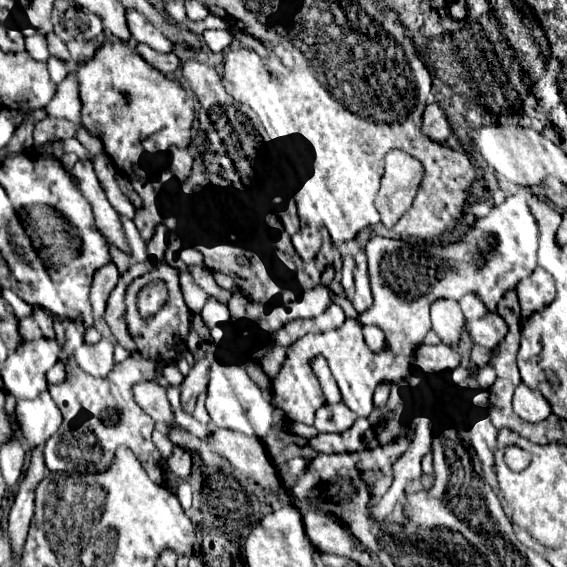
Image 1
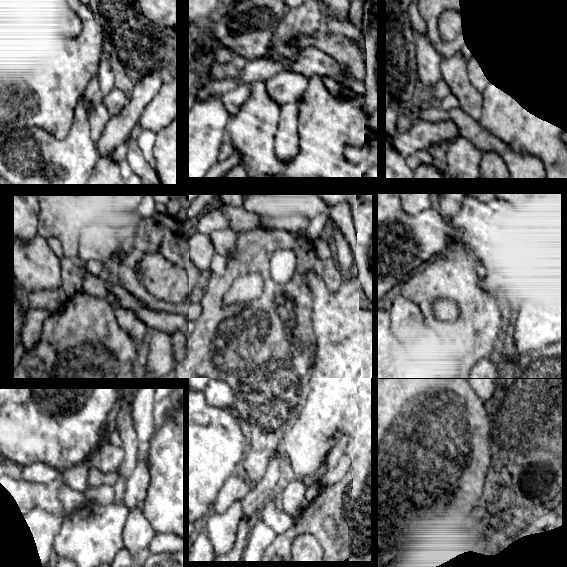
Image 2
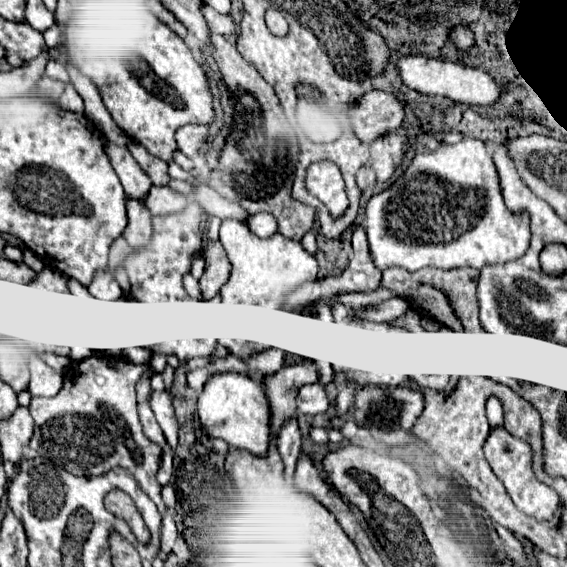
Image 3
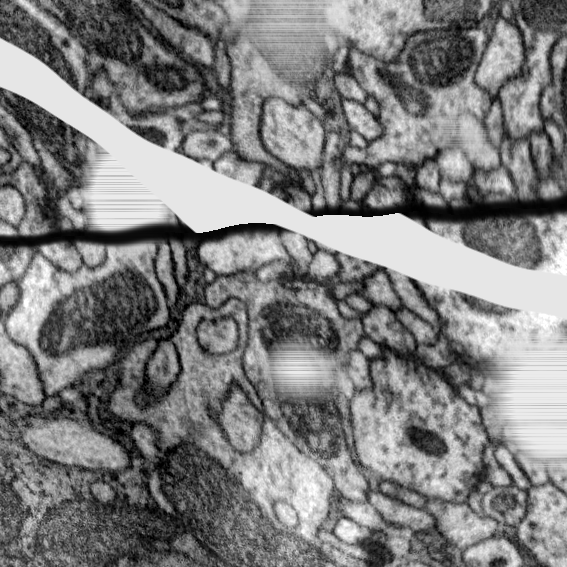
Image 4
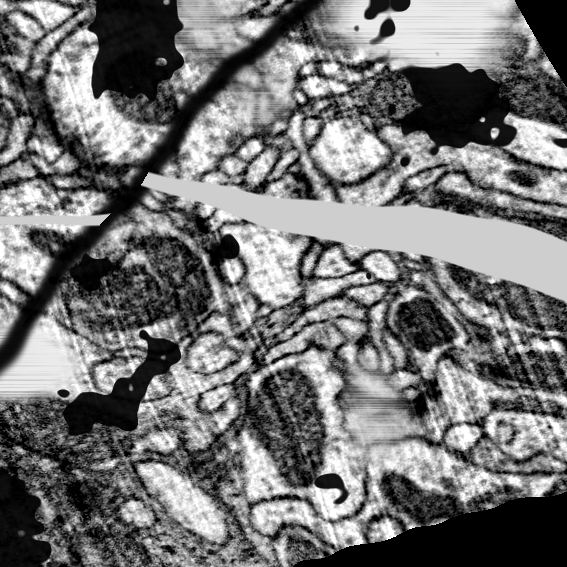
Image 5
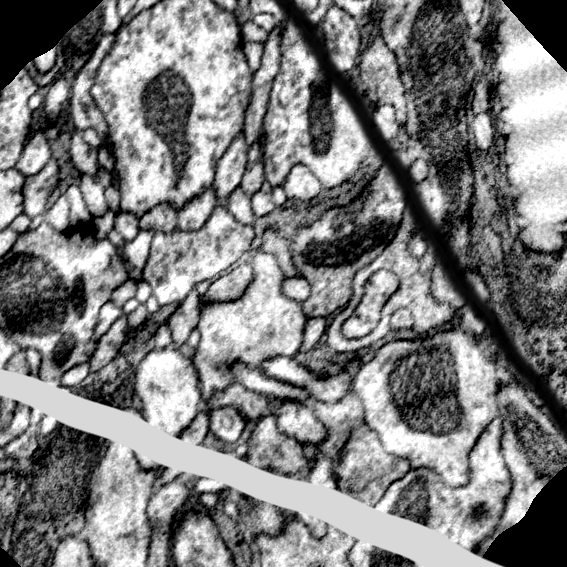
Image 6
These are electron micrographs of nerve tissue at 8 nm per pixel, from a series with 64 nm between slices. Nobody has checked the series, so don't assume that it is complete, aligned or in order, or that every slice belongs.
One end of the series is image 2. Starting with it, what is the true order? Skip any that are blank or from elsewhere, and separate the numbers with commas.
2, 1, 4, 5, 3, 6

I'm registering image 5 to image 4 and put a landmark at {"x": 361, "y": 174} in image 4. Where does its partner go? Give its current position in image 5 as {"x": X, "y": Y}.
{"x": 270, "y": 118}

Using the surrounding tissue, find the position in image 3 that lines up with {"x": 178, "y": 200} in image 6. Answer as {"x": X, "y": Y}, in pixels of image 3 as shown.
{"x": 122, "y": 241}

